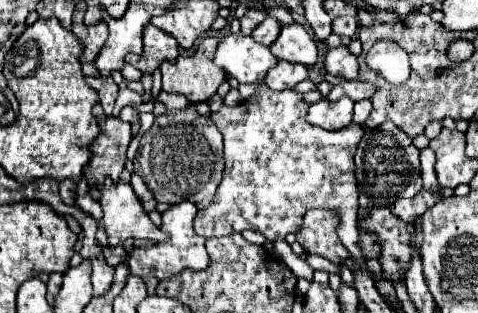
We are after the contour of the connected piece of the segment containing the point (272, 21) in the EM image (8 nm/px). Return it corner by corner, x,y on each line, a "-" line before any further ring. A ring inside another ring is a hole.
267,17
259,27
255,27
251,37
261,45
271,45
279,37
279,31
281,31
281,23
275,17

